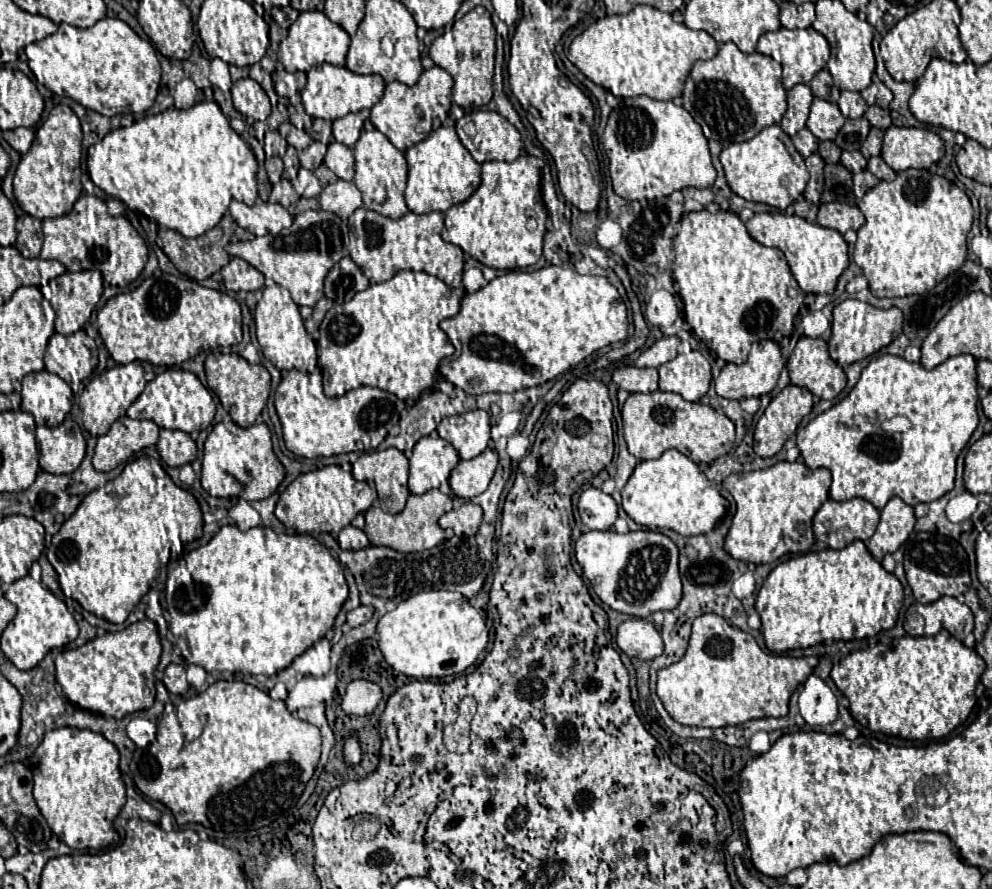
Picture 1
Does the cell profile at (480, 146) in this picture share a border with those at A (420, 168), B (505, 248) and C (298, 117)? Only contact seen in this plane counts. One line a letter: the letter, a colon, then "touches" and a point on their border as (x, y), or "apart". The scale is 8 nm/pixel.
A: touches (465, 147)
B: touches (515, 159)
C: apart

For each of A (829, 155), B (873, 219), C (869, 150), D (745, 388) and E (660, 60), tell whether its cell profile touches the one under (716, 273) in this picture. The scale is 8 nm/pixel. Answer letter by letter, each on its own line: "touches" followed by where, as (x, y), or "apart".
A: apart
B: apart
C: apart
D: touches (750, 348)
E: apart

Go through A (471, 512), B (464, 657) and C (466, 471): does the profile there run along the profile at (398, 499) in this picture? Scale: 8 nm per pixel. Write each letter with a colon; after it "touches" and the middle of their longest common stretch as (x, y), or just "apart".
A: apart
B: apart
C: apart

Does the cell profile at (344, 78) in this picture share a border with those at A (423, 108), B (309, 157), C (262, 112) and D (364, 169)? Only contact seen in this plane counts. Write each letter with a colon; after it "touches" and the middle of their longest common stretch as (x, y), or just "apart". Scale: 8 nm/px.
A: touches (379, 99)
B: apart
C: apart
D: apart

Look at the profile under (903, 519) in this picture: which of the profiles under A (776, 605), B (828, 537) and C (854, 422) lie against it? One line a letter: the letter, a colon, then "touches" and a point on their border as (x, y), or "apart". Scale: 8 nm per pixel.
A: touches (871, 555)
B: touches (876, 527)
C: touches (900, 499)

